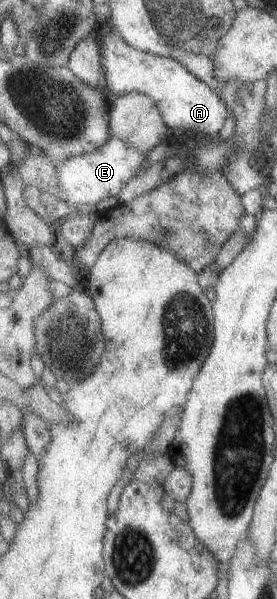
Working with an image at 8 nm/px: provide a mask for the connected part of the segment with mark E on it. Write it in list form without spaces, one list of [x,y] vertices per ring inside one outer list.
[[[112,138],[94,153],[70,157],[68,161],[57,164],[58,189],[62,195],[59,198],[77,209],[78,205],[93,205],[109,197],[117,197],[128,182],[136,177],[136,173],[144,169],[142,167],[146,165],[149,153],[134,151],[134,147],[128,147],[122,139]]]

